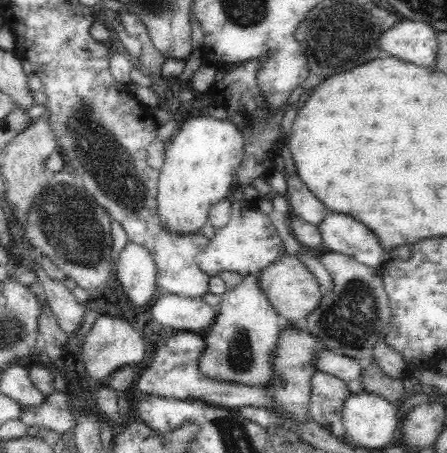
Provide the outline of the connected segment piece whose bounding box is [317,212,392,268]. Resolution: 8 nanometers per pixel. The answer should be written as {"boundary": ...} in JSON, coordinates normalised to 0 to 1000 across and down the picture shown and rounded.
{"boundary":[[[736,468],[709,501],[725,554],[776,561],[832,592],[846,592],[877,572],[837,512],[783,475]]]}

